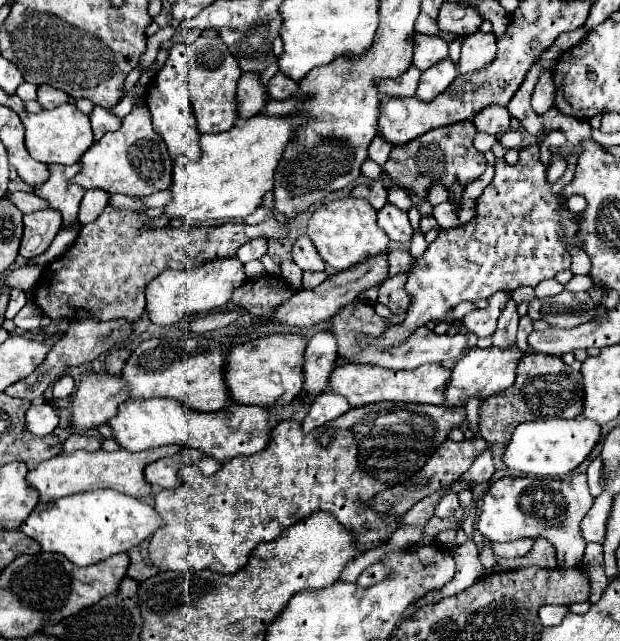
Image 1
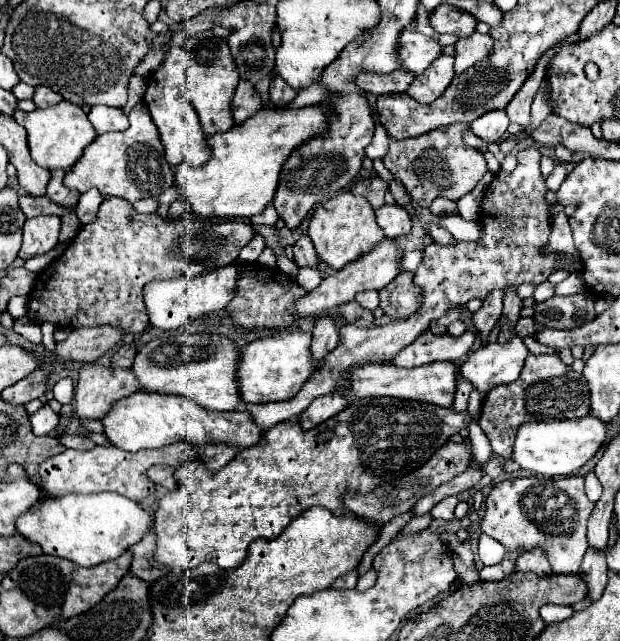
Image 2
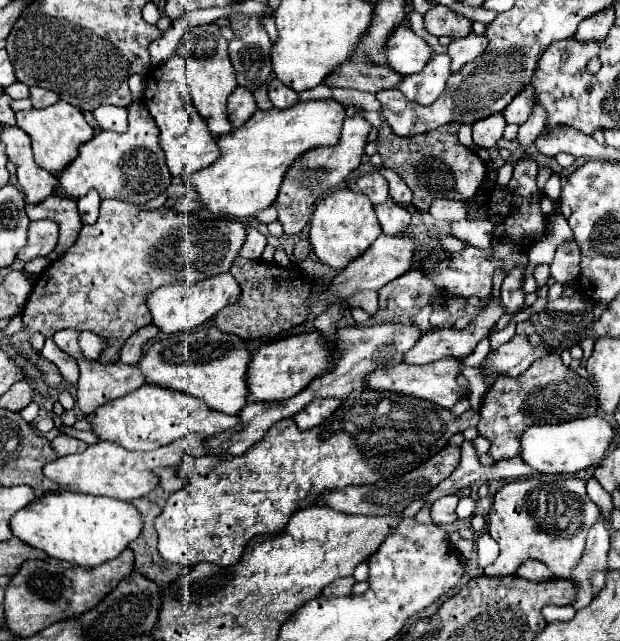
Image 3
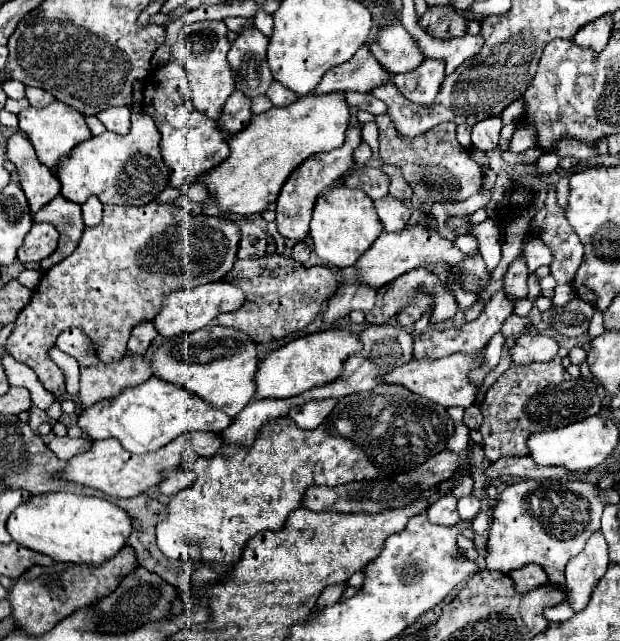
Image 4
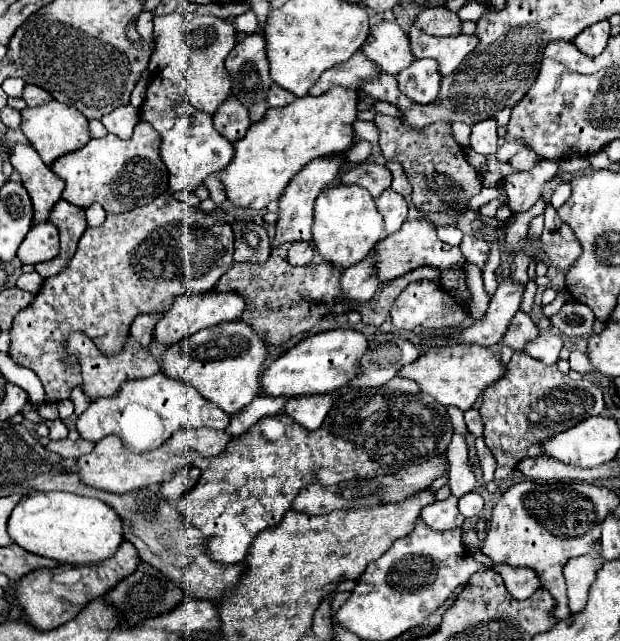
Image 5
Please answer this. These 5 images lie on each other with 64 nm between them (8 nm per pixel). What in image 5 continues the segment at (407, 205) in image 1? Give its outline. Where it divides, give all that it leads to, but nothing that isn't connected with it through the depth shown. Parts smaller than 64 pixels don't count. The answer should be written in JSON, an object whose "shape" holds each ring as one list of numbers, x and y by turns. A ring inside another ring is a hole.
{"shape":[[386,162,386,168,392,172,392,186,390,186,390,188,392,188,394,192,402,194,404,198,410,198,412,188,410,188,410,184,408,184,408,178,404,176,402,166,396,164,396,162]]}

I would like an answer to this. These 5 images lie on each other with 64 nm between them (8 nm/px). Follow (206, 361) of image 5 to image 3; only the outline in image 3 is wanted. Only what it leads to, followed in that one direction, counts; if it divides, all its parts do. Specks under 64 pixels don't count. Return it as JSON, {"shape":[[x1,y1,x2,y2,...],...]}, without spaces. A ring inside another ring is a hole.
{"shape":[[218,328,206,330,192,330,192,332,178,332,170,334,154,342,148,352,140,358,138,366,146,378,146,384,180,390,194,398,206,402,208,408,224,412,224,414,238,414,246,404,246,366,250,362,250,352,246,344,228,332]]}

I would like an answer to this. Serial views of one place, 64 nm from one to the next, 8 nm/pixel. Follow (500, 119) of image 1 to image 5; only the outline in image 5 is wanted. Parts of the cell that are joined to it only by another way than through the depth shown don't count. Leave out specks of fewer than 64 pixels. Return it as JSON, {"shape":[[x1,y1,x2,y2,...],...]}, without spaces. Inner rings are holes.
{"shape":[[482,120,478,124,472,126,472,138,470,138,470,146,472,150,476,150,478,154,494,154,498,150,498,122,492,120]]}

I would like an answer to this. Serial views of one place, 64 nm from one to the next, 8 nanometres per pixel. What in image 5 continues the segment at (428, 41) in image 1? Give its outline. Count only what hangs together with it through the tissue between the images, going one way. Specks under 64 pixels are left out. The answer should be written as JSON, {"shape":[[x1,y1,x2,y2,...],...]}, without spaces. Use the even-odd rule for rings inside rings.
{"shape":[[380,22,370,28,370,36,364,42,362,52,376,62,376,66,396,76,400,70,408,68,416,56,410,48,410,38,394,22]]}

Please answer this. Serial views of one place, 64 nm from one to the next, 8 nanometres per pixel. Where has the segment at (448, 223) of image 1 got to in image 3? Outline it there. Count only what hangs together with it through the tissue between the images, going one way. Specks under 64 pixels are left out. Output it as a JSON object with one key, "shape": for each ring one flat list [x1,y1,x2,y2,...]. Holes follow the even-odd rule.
{"shape":[[486,218,484,220,456,220,456,222,450,222,450,230,454,238,468,242,476,248,482,248,486,252,490,250,492,224]]}

